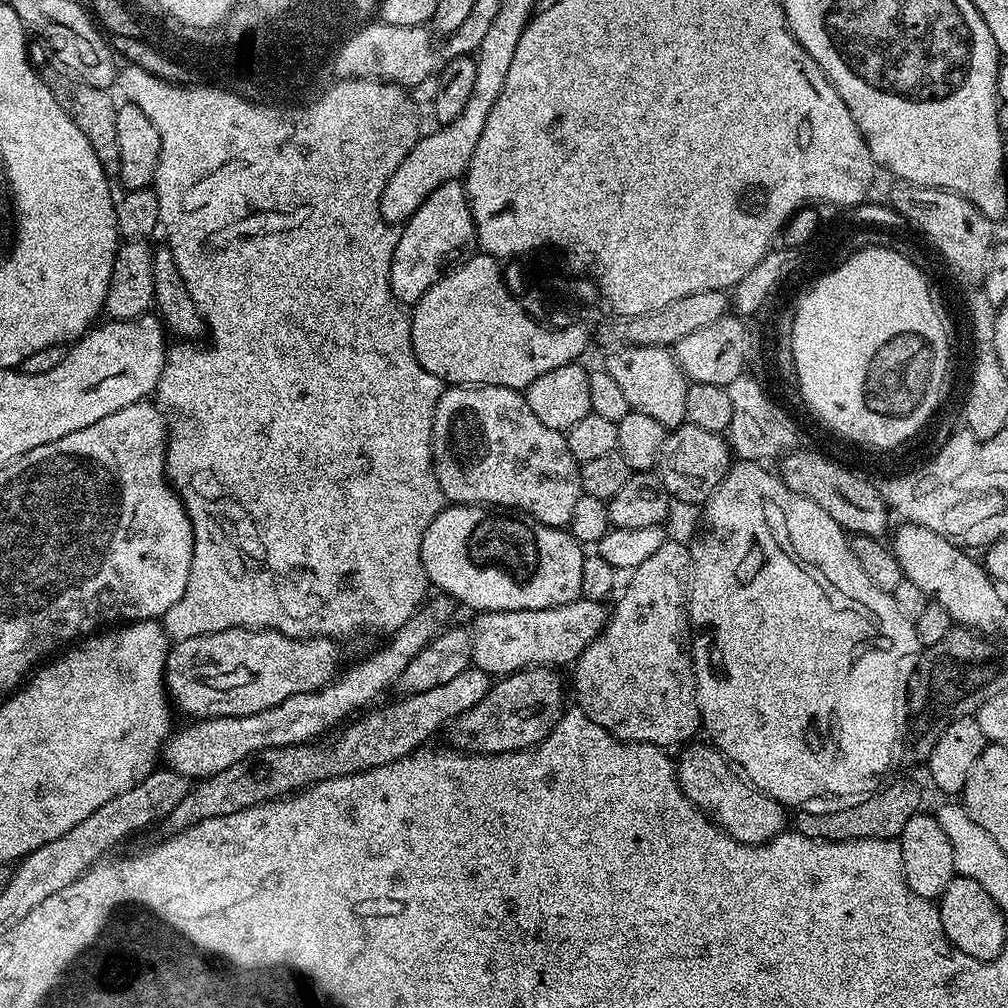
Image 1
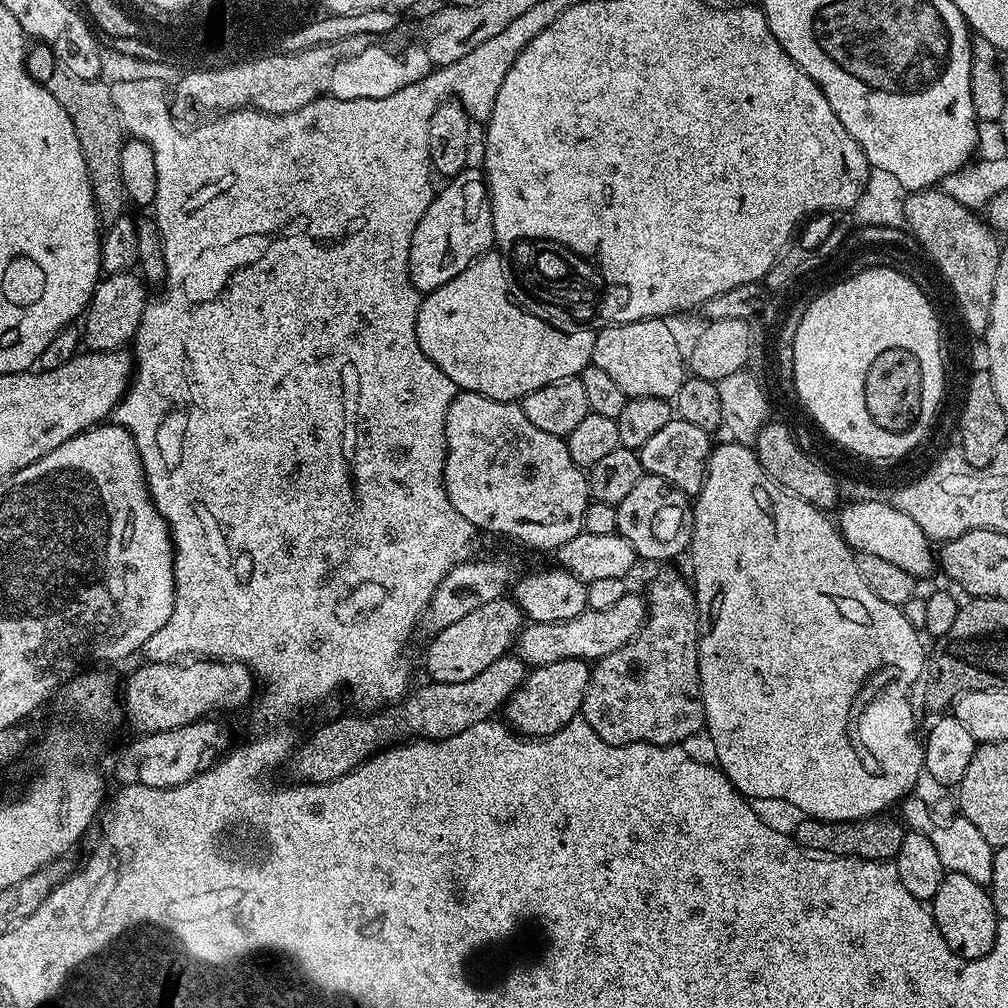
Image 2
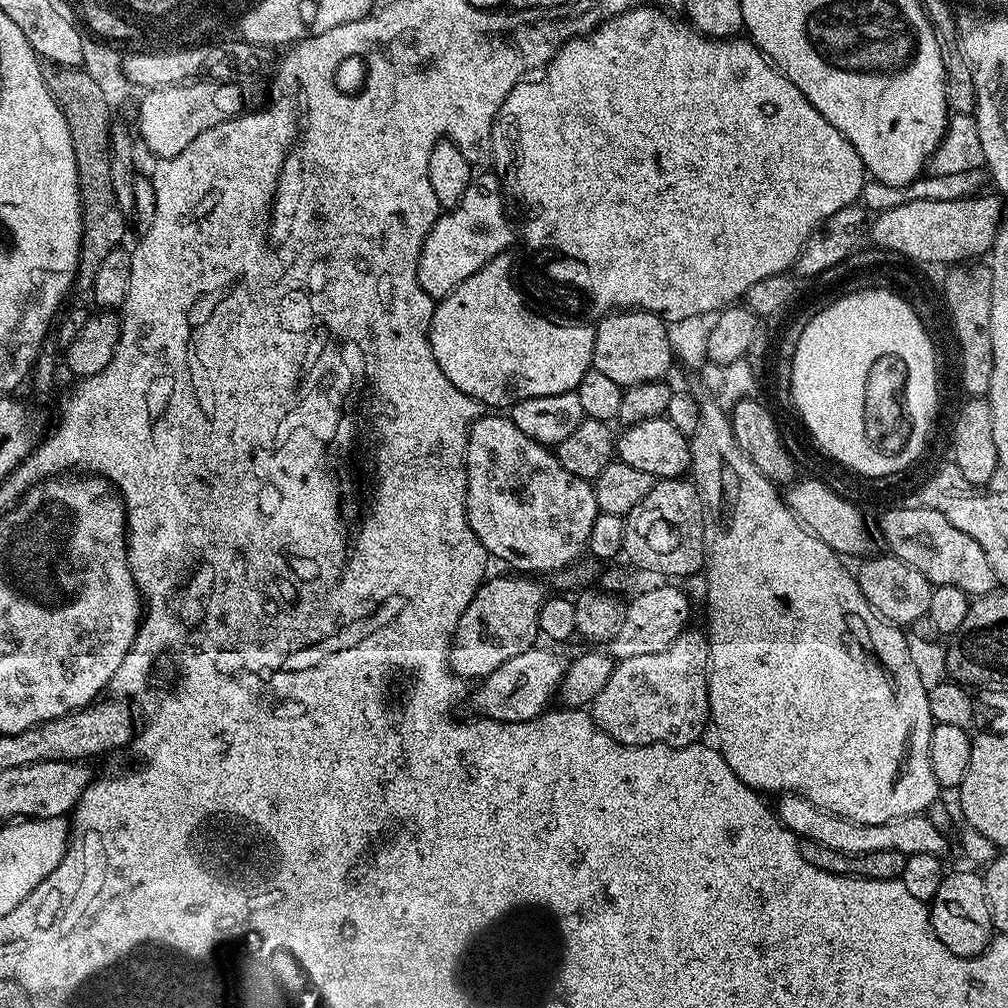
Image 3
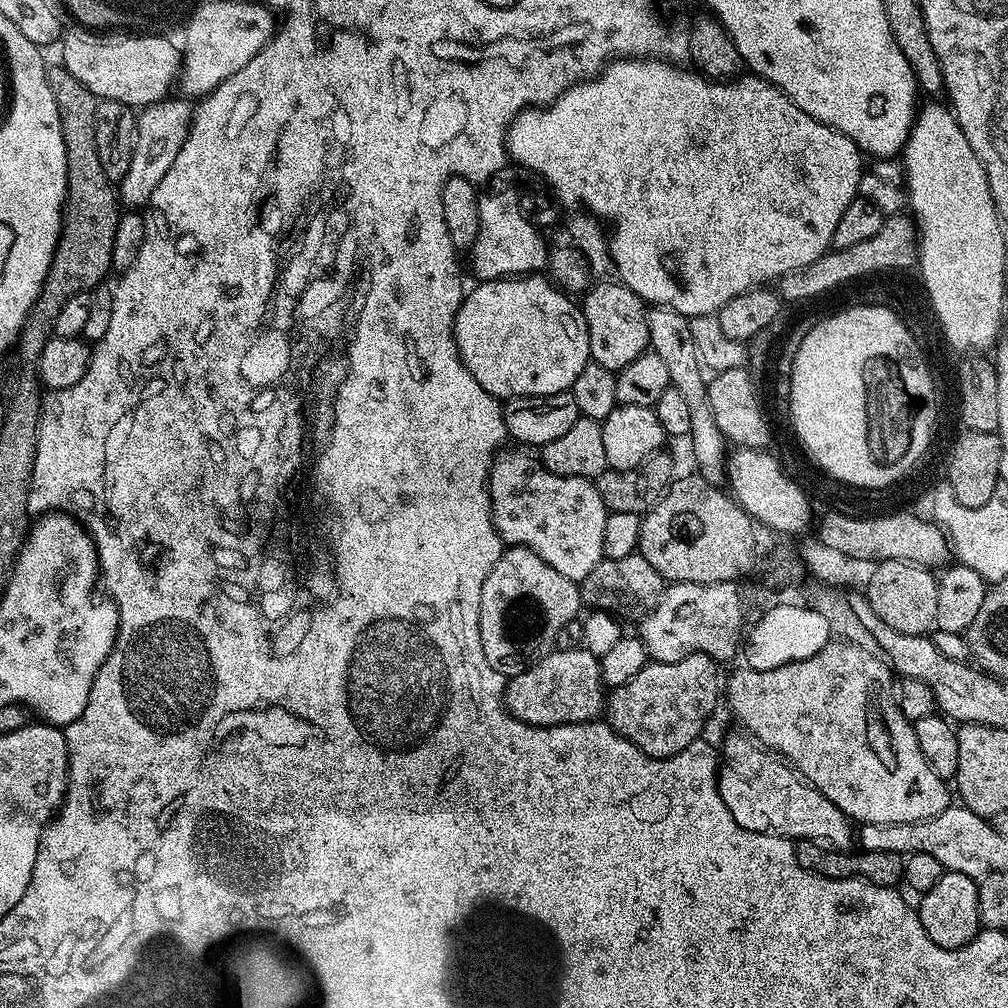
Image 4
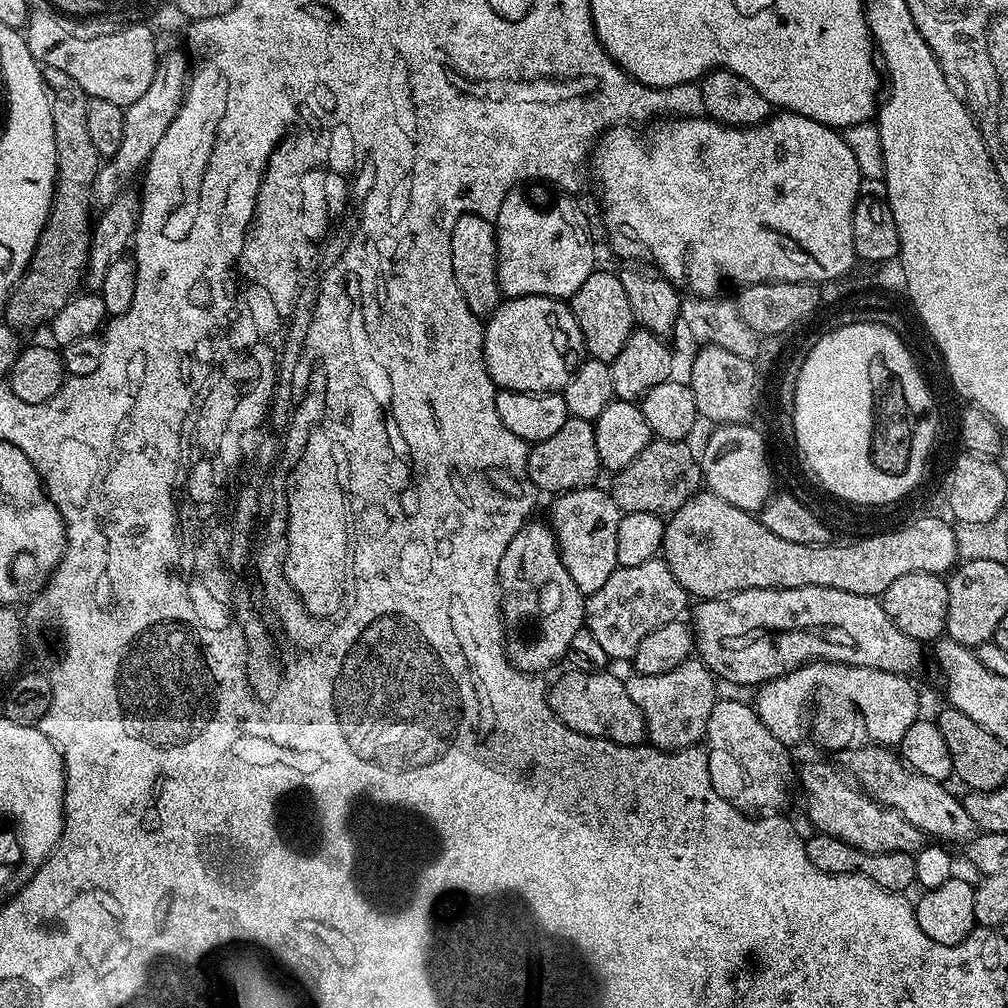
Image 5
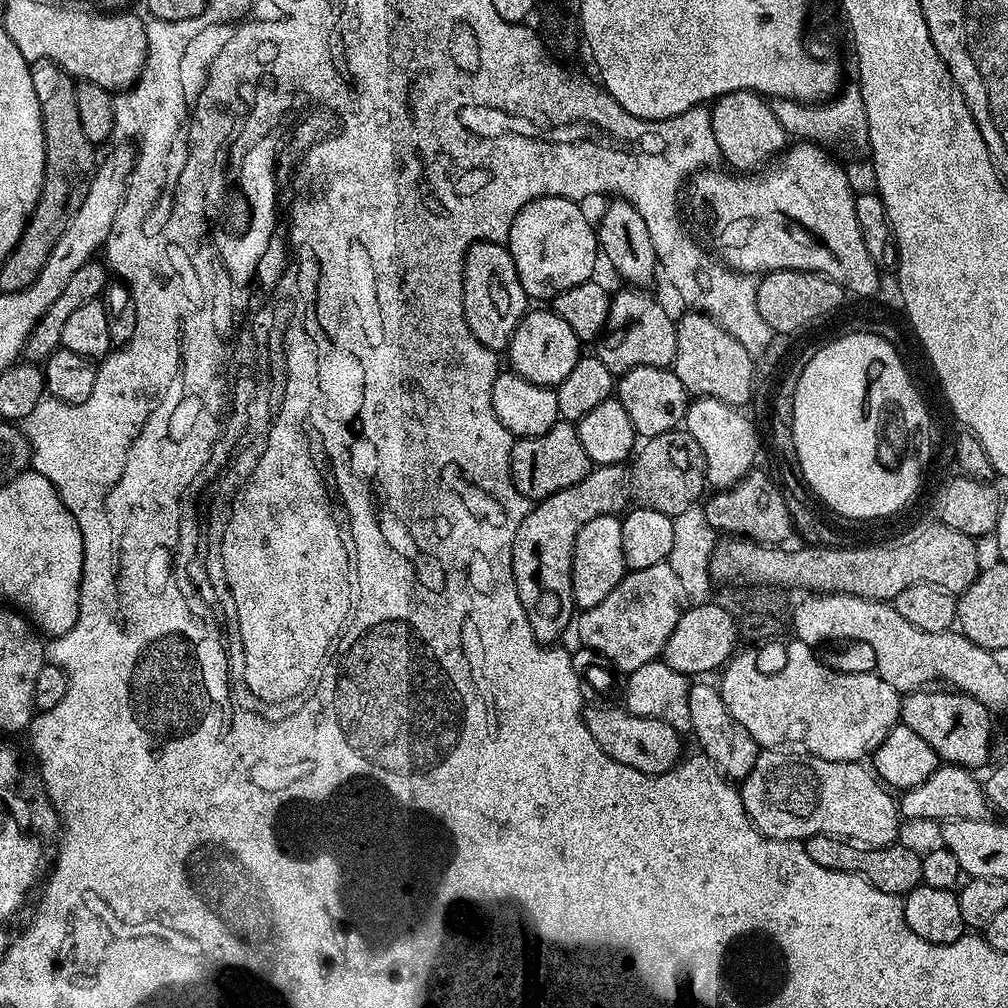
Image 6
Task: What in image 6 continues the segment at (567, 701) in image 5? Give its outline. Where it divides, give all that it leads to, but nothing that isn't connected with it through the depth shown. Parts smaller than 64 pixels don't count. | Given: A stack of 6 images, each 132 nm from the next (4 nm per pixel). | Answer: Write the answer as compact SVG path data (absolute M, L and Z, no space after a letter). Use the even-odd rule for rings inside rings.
M623 706L617 708L588 708L583 709L584 721L588 727L588 736L598 742L598 746L612 760L622 762L634 770L642 770L651 776L669 772L675 764L680 763L681 733L674 730L666 722L658 718L646 718L629 712Z

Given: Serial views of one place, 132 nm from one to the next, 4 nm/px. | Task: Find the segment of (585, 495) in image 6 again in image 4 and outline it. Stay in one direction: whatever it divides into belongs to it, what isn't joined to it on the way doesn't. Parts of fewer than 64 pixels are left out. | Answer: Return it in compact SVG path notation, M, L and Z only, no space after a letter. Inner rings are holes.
M505 547L498 562L494 562L494 570L490 570L486 582L482 582L480 633L484 663L505 678L525 672L529 664L535 664L556 648L558 630L573 623L581 615L580 610L577 581L558 574L554 566L542 562L530 548Z

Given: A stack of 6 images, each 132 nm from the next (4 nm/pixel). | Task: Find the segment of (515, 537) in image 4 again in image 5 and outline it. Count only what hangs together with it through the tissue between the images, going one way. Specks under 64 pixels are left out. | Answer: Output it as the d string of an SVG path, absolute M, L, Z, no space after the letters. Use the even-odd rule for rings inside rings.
M600 486L591 488L575 488L569 492L559 493L555 497L552 509L546 517L552 532L556 535L556 542L560 545L560 557L570 574L574 578L574 586L588 597L596 590L601 589L606 582L606 578L618 567L616 559L618 558L618 522L621 518L619 506L614 502L611 491L600 489Z

